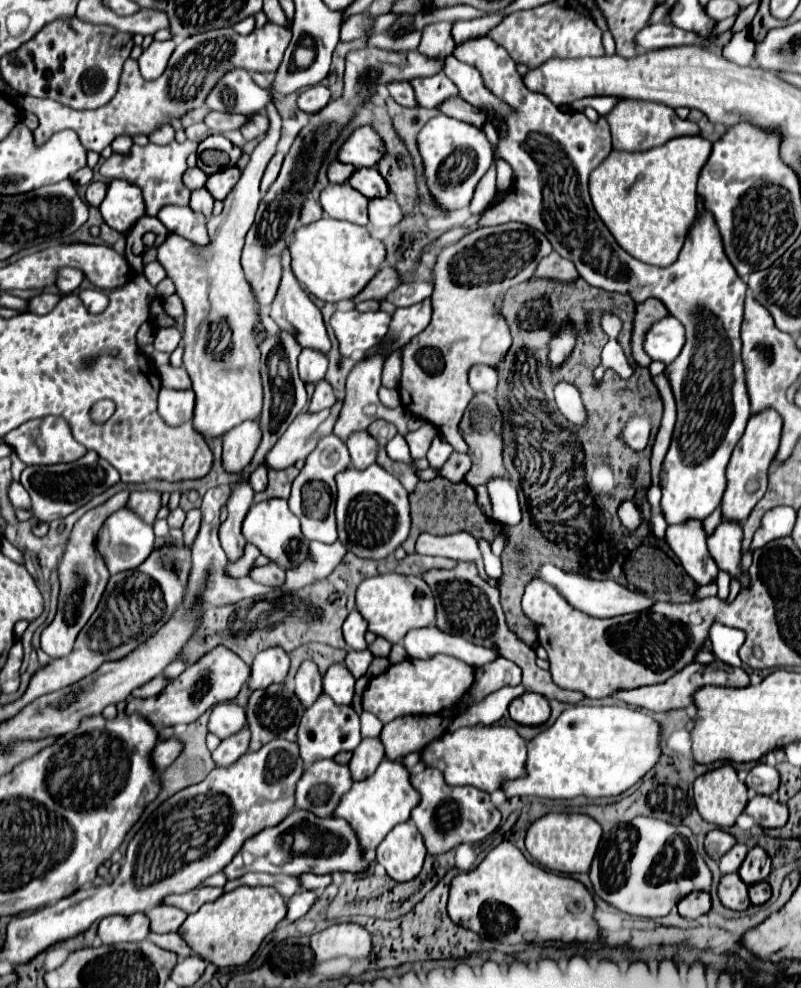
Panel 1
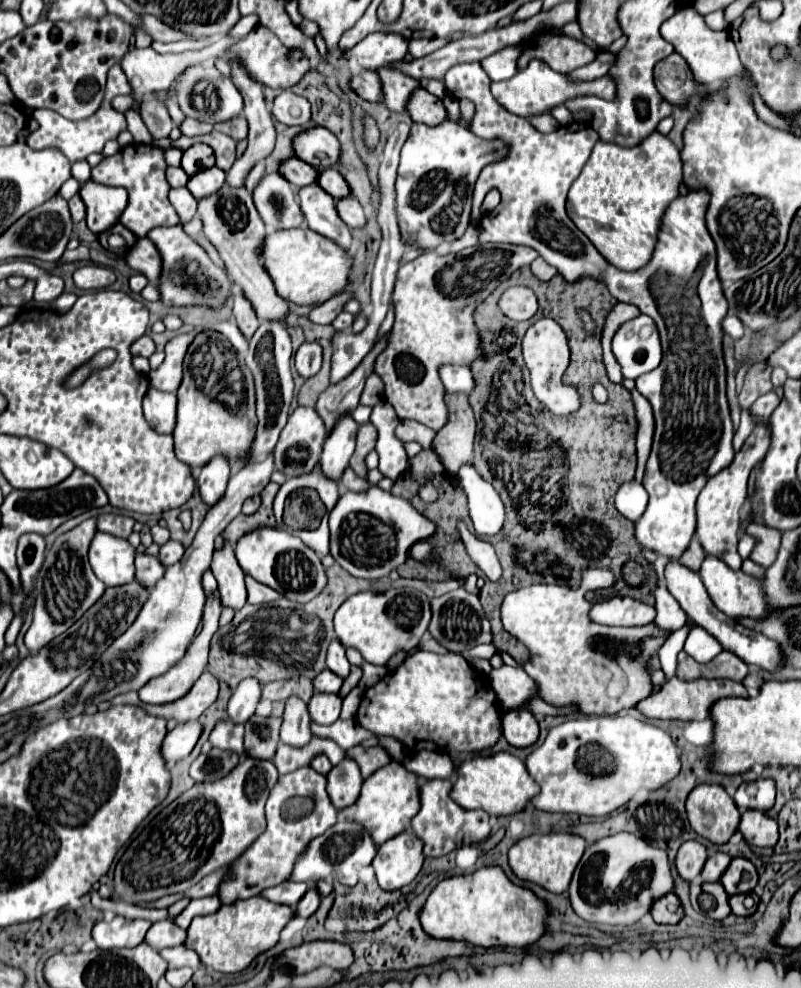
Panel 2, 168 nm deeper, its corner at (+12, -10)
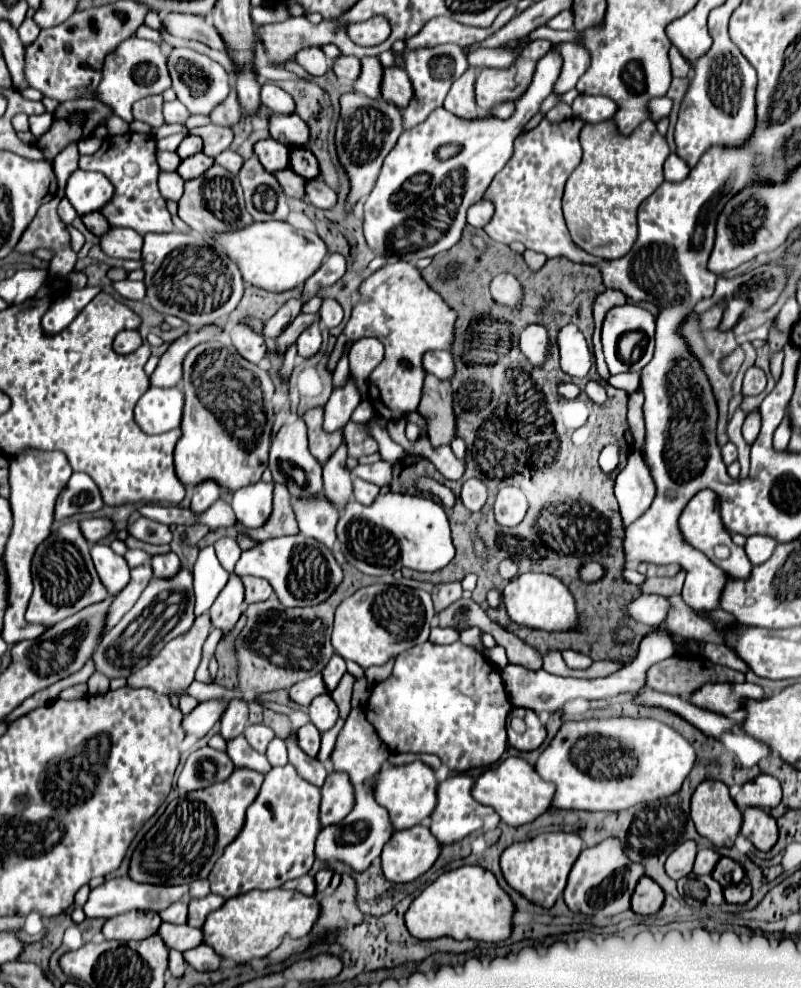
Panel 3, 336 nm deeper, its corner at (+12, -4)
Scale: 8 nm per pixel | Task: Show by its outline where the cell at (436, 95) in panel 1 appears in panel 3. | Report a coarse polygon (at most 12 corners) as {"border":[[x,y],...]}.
{"border":[[376,57],[360,59],[354,91],[380,99],[380,71]]}

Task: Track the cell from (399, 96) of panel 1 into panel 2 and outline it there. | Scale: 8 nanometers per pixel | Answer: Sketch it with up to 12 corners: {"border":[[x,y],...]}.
{"border":[[376,71],[352,77],[350,85],[366,101],[382,103]]}

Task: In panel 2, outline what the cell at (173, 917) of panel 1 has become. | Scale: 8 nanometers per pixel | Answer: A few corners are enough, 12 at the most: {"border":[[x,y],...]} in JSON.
{"border":[[172,921],[152,923],[144,941],[152,949],[182,945],[186,931]]}

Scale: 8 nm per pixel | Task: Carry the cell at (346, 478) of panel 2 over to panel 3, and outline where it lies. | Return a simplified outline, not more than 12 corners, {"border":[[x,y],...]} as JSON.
{"border":[[354,479],[354,499],[372,505],[378,497],[378,487]]}

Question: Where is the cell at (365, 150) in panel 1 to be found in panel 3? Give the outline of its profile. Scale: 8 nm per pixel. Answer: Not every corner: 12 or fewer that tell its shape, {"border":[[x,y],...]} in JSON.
{"border":[[294,113],[272,115],[270,137],[286,147],[308,143],[308,125]]}

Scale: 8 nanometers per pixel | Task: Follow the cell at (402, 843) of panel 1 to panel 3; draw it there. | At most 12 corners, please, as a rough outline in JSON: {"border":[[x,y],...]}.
{"border":[[426,825],[396,831],[382,851],[388,881],[426,873],[440,843]]}

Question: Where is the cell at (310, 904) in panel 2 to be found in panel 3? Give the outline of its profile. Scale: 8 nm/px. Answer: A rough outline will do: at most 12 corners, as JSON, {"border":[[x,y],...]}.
{"border":[[322,869],[316,873],[316,895],[330,885],[334,871]]}

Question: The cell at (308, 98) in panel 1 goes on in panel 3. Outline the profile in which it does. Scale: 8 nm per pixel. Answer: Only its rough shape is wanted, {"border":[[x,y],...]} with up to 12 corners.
{"border":[[274,83],[262,85],[260,101],[274,113],[292,113],[292,97]]}

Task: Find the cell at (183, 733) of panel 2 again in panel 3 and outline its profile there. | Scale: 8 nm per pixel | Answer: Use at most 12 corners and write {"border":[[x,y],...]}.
{"border":[[204,701],[184,717],[188,735],[204,737],[226,711],[222,701]]}

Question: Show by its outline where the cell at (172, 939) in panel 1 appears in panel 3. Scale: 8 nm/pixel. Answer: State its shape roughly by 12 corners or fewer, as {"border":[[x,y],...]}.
{"border":[[206,943],[186,951],[196,971],[216,971],[222,957]]}

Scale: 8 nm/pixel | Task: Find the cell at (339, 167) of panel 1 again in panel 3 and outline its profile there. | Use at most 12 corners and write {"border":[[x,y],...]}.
{"border":[[274,139],[254,145],[262,167],[288,167],[288,147]]}

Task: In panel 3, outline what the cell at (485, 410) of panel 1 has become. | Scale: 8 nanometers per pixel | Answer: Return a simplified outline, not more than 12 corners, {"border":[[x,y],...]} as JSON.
{"border":[[426,373],[418,413],[434,447],[456,435],[450,381]]}

